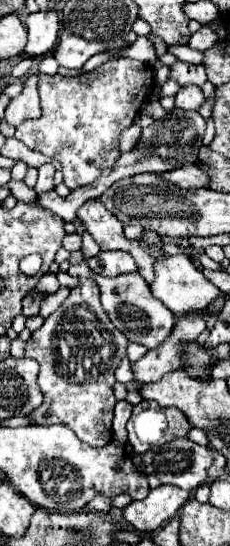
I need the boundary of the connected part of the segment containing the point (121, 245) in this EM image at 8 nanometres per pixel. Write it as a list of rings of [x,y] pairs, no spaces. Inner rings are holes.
[[[91,199],[85,201],[79,211],[77,219],[83,223],[85,231],[97,241],[97,245],[107,251],[107,249],[121,249],[129,251],[135,257],[135,263],[139,265],[141,277],[151,283],[153,281],[153,263],[155,259],[147,255],[137,241],[131,241],[123,235],[123,223],[105,209],[101,199]]]

